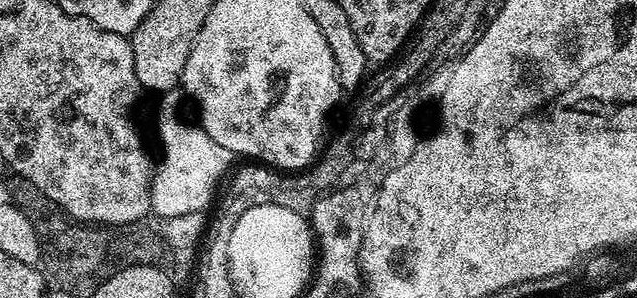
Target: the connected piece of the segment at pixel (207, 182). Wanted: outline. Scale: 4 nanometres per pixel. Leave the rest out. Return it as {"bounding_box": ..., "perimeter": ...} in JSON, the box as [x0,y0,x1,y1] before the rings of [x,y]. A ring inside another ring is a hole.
{"bounding_box":[150,105,232,219],"perimeter":[[[174,105],[164,106],[162,114],[158,117],[158,137],[162,140],[162,162],[157,162],[154,182],[150,184],[150,207],[153,216],[158,216],[158,219],[205,210],[206,204],[214,197],[214,188],[221,183],[222,176],[224,176],[223,181],[227,176],[226,168],[232,161],[232,155],[227,149],[220,147],[220,143],[216,143],[212,135],[205,133],[201,124],[191,121],[185,121],[181,111]]]}

